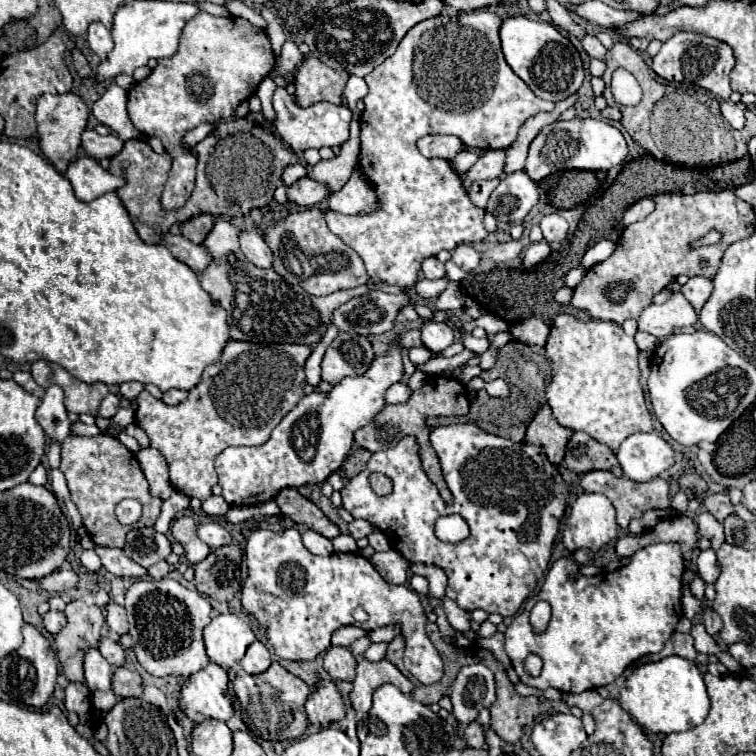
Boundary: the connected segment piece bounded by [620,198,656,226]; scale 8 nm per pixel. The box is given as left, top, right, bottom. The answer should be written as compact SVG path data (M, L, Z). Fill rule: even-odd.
M642 198L642 200L638 200L634 206L630 206L630 208L626 210L620 226L628 226L628 224L632 224L632 222L644 220L648 214L652 214L654 208L656 208L656 204L654 204L652 198Z

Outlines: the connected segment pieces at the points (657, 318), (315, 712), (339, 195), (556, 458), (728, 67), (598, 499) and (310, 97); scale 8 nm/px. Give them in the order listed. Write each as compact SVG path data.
M672 292L664 304L650 304L638 318L638 330L656 338L670 336L676 328L694 326L698 314L682 292Z
M320 680L306 700L306 714L310 724L326 728L344 718L344 702L332 680Z
M357 165L352 172L352 178L344 184L342 190L333 193L328 198L328 206L336 212L345 215L370 213L379 207L378 200L370 183L362 176Z
M544 404L534 420L530 422L528 430L526 430L526 438L524 442L528 444L536 444L536 446L542 446L548 460L552 464L560 464L564 460L564 454L566 454L566 444L572 436L572 430L566 428L566 426L560 426L556 422L556 418L552 416L552 410L548 404Z
M676 32L670 40L666 40L662 44L660 52L654 56L652 70L668 82L672 82L672 80L674 82L690 82L690 84L706 88L716 98L728 100L728 96L732 94L730 72L732 72L734 64L736 64L734 50L726 42L720 42L720 40L704 36L704 34Z
M584 492L572 504L570 516L562 532L562 544L574 552L578 548L600 550L618 536L616 508L604 494Z
M306 56L294 72L296 100L300 106L312 106L320 100L330 104L342 104L342 92L348 82L346 70L332 70L314 56Z

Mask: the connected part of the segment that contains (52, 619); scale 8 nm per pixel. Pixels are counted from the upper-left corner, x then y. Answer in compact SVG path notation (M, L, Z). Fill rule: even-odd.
M48 610L42 618L44 618L44 628L50 634L58 634L66 624L66 616L62 612L56 612L56 610Z

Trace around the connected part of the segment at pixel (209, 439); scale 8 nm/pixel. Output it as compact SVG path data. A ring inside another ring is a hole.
M228 342L220 360L206 366L200 382L190 390L188 398L178 406L168 406L162 400L154 398L148 390L142 390L136 398L136 422L146 430L150 438L150 446L158 448L168 466L170 466L170 482L172 486L198 500L206 500L212 496L212 486L218 484L214 460L220 450L228 446L260 446L264 444L276 424L296 406L296 402L304 396L304 362L310 356L308 346L300 344L272 344L260 346L252 342Z

